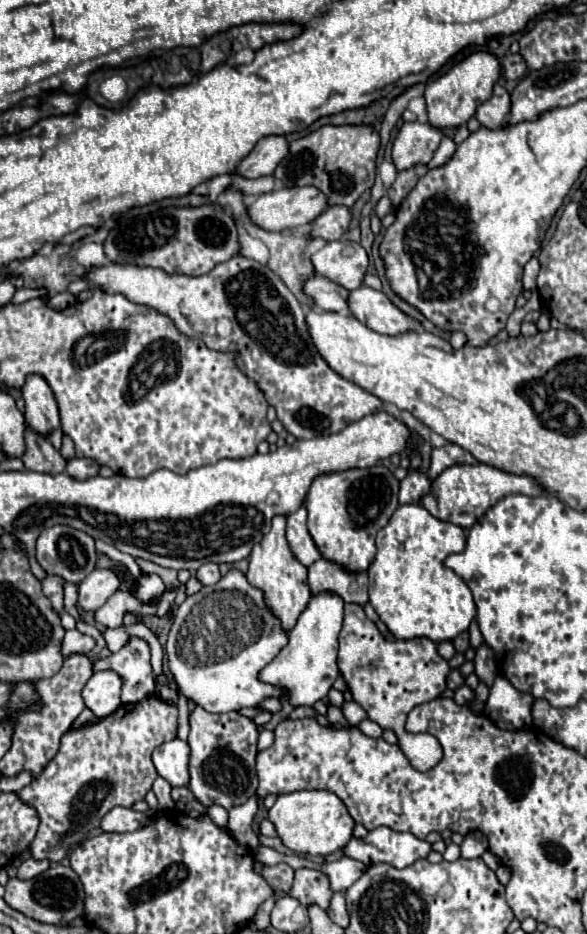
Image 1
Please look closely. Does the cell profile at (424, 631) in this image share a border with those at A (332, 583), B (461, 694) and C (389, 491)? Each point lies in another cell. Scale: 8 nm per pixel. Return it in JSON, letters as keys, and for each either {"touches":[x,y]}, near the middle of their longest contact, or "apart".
{"A":{"touches":[367,585]},"B":"apart","C":{"touches":[376,536]}}

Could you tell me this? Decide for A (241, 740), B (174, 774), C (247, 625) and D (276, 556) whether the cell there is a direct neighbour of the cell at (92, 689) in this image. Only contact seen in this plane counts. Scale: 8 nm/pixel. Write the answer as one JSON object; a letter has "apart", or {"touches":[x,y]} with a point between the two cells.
{"A":"apart","B":"apart","C":"apart","D":"apart"}

